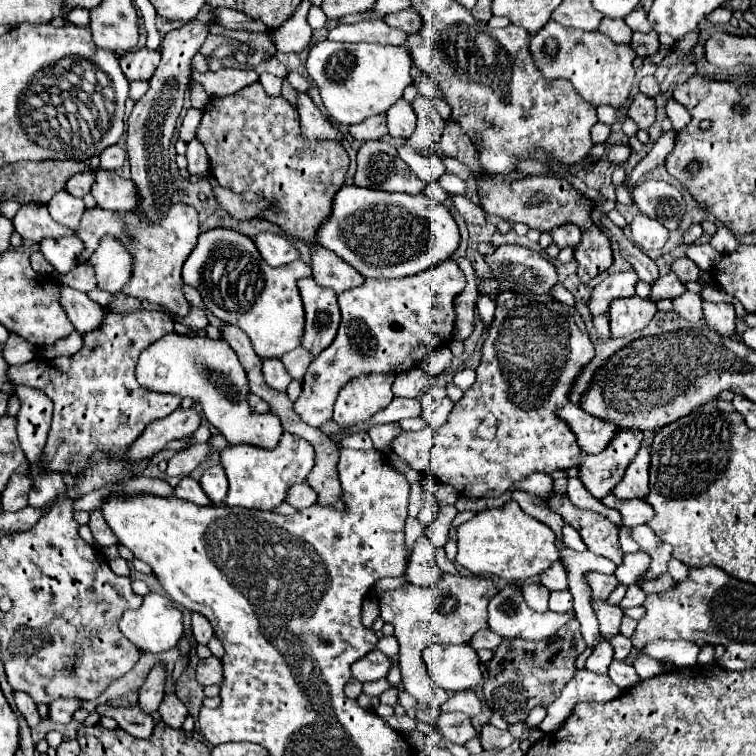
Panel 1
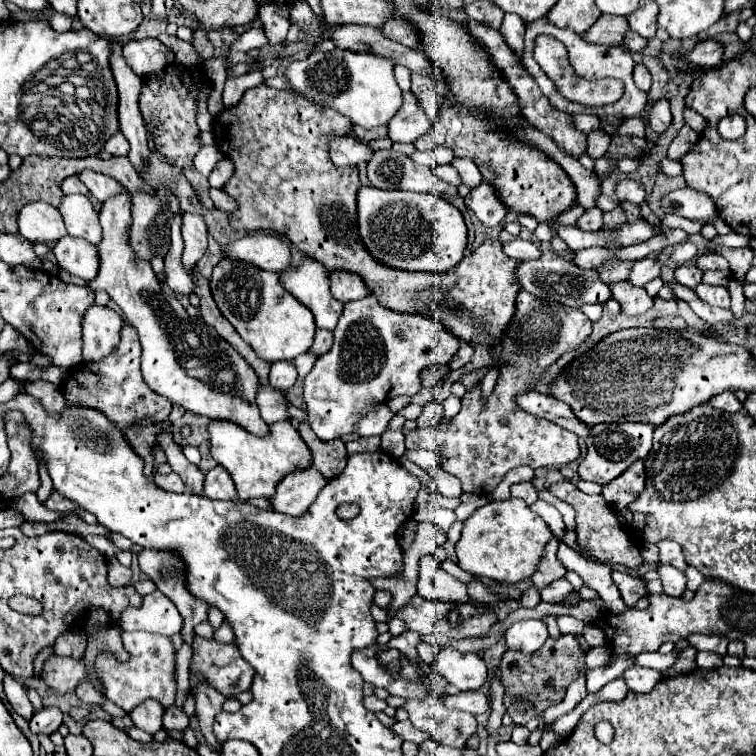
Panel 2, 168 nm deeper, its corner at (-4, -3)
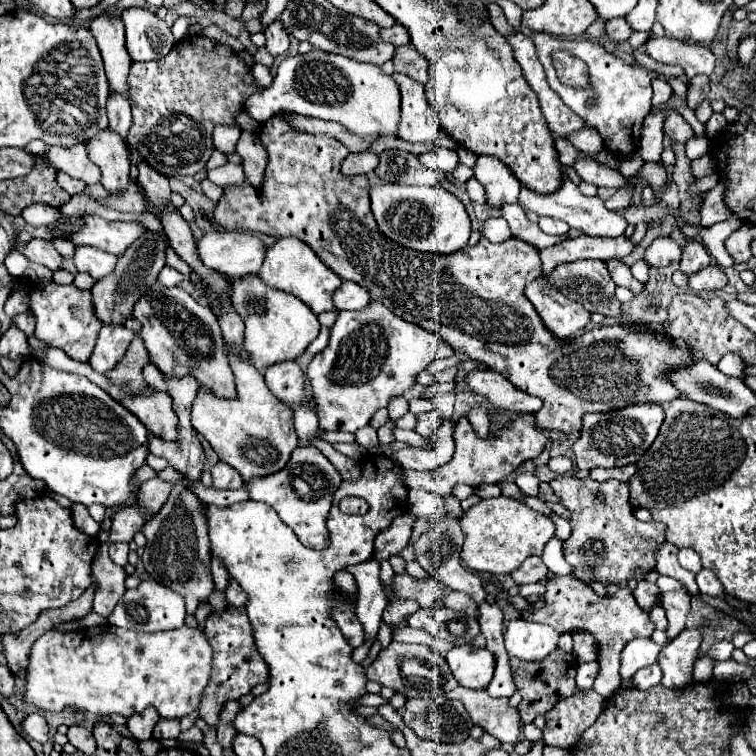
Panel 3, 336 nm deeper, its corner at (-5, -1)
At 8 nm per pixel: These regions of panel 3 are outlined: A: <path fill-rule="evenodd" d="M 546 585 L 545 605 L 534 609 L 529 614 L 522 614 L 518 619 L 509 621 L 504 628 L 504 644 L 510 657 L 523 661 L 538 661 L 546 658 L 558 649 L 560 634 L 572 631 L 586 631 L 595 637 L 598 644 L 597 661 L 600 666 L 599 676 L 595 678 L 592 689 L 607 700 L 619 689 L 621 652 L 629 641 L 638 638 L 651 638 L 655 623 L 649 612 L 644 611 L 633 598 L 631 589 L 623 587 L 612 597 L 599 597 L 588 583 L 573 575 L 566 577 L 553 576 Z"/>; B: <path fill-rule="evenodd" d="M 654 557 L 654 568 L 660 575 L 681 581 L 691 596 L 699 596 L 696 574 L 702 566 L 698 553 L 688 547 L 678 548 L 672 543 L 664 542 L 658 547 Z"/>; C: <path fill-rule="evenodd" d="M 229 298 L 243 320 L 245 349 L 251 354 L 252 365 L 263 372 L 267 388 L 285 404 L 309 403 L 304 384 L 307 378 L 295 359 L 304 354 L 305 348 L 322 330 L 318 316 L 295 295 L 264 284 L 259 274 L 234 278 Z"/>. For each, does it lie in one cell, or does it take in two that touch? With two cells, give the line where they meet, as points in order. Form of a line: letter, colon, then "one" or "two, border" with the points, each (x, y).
A: two, border (521, 617), (534, 622), (547, 623), (560, 633)
B: two, border (678, 548), (675, 554), (677, 563), (695, 574)
C: two, border (294, 360), (274, 362), (263, 373)

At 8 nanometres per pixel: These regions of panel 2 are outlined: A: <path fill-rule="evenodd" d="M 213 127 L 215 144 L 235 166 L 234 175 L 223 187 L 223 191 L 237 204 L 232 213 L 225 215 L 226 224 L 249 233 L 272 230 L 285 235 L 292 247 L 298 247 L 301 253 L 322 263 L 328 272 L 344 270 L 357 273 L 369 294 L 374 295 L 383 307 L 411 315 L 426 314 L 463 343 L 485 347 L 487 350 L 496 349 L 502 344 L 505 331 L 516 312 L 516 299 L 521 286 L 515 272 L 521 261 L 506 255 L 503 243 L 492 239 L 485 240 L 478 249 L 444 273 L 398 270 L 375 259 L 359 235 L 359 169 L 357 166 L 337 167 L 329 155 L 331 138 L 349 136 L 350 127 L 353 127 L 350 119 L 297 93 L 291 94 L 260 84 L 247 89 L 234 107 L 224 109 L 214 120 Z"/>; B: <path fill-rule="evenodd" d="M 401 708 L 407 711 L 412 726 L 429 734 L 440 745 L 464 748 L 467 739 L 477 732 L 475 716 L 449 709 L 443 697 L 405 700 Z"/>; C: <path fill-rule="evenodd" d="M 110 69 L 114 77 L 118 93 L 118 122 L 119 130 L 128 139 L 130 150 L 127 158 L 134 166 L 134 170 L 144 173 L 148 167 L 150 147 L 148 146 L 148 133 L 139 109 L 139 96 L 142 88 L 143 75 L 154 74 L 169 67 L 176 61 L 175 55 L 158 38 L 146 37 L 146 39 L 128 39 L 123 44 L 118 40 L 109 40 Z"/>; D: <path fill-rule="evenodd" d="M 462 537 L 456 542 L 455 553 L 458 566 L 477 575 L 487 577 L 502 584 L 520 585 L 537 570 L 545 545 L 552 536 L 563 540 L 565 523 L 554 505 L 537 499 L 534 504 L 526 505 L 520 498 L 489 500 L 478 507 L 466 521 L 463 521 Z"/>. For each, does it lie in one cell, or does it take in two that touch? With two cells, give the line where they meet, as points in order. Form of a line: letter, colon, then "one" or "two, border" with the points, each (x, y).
A: one
B: one
C: two, border (123, 44), (123, 57), (140, 78)
D: two, border (530, 506), (545, 522), (553, 535)

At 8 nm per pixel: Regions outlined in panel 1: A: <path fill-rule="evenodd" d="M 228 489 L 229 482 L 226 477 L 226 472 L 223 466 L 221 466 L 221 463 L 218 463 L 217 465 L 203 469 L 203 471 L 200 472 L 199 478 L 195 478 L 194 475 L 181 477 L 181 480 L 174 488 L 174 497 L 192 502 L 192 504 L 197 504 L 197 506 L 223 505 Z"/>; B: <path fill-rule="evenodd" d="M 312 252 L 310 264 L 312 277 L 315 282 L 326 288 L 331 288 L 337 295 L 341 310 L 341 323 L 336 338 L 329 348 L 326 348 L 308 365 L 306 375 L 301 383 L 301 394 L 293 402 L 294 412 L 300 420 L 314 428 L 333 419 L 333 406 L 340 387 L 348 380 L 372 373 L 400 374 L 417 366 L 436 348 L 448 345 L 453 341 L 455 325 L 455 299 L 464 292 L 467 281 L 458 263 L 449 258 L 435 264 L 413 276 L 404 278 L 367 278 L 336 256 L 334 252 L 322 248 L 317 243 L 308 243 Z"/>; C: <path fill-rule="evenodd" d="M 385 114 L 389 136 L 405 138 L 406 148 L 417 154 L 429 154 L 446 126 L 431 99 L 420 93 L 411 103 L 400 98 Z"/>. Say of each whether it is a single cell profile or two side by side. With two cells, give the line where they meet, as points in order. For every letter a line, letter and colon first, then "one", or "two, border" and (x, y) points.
A: two, border (198, 478), (199, 485), (214, 504)
B: two, border (365, 279), (360, 285), (345, 289), (337, 295)
C: two, border (411, 103), (411, 108), (416, 116), (416, 124), (413, 132), (407, 139)

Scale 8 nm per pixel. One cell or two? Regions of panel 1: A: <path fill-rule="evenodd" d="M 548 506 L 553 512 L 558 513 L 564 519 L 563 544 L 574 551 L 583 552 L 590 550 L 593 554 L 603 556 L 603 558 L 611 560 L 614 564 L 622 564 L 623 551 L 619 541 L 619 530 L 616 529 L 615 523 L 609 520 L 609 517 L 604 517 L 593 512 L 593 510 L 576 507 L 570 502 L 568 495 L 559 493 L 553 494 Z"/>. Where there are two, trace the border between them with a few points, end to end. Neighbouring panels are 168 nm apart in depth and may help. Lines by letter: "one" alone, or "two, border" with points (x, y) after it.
A: two, border (565, 523), (570, 525), (579, 534), (587, 549)

